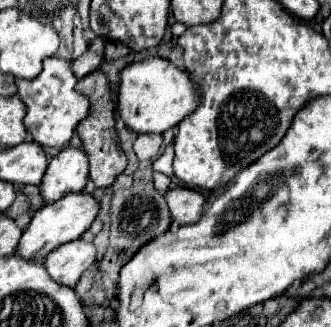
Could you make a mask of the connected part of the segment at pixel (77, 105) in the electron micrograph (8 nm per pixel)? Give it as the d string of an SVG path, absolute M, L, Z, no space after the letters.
M51 56L43 62L43 72L37 78L33 78L33 80L19 78L17 80L19 96L27 106L25 124L37 144L51 146L51 148L67 146L77 124L89 114L89 98L85 94L77 92L75 84L77 84L77 80L75 80L71 62L63 60L63 58L55 58L55 56Z

